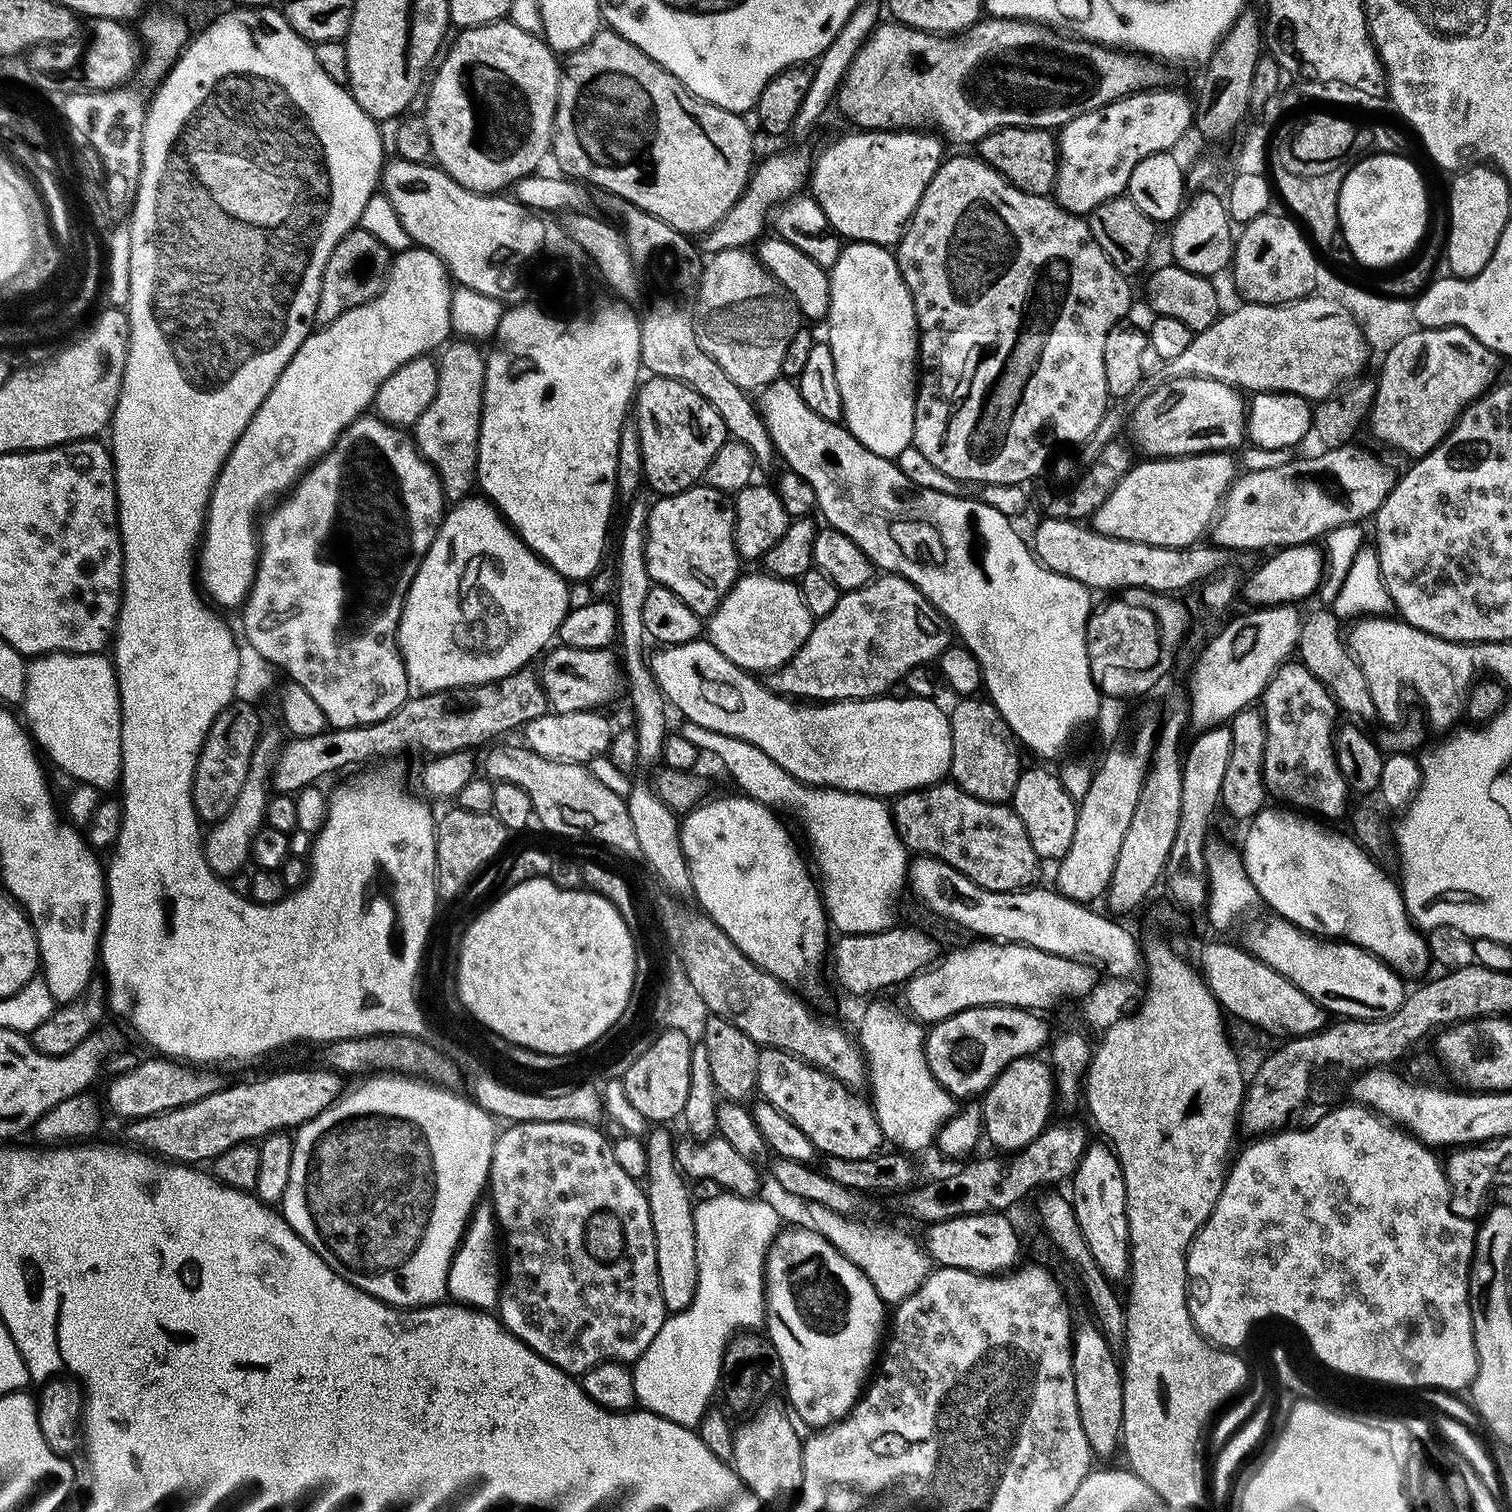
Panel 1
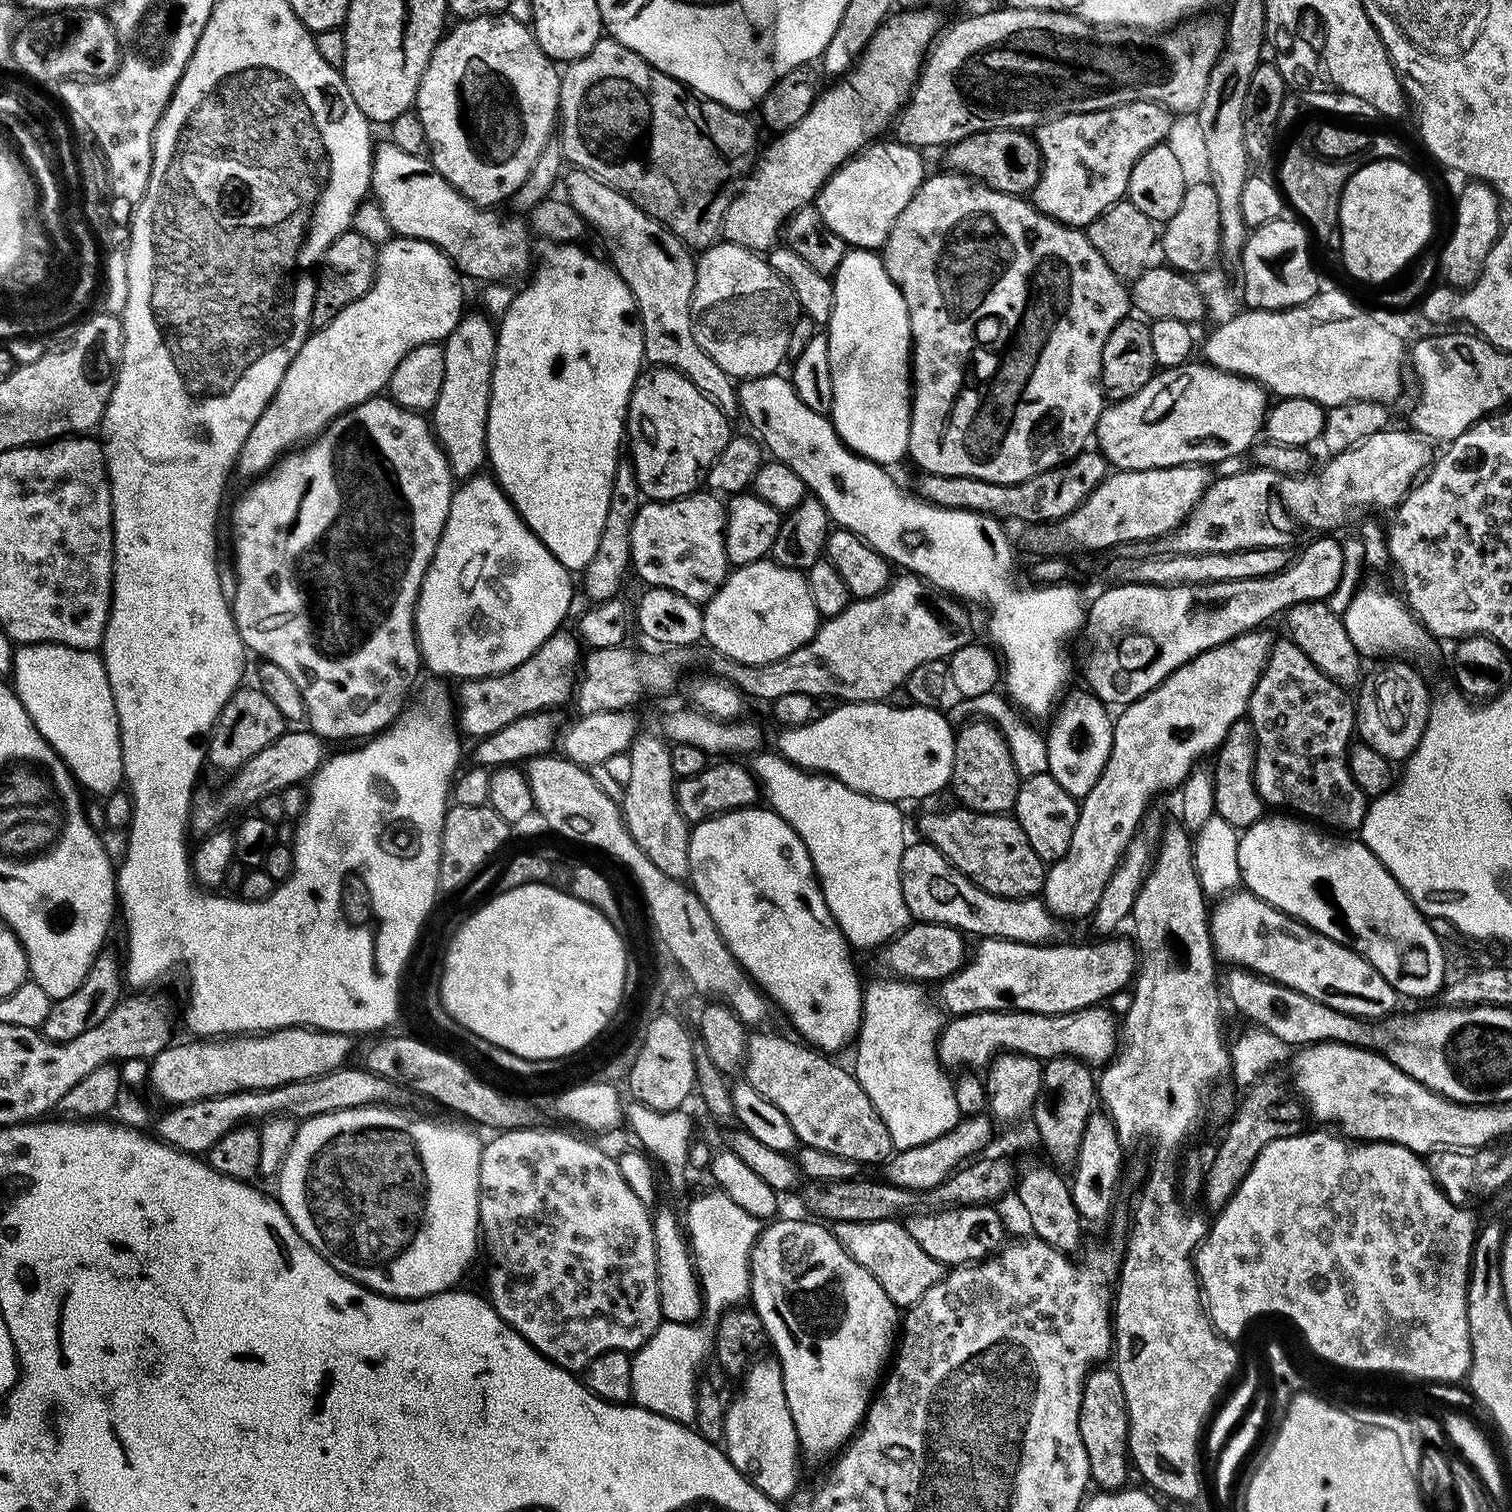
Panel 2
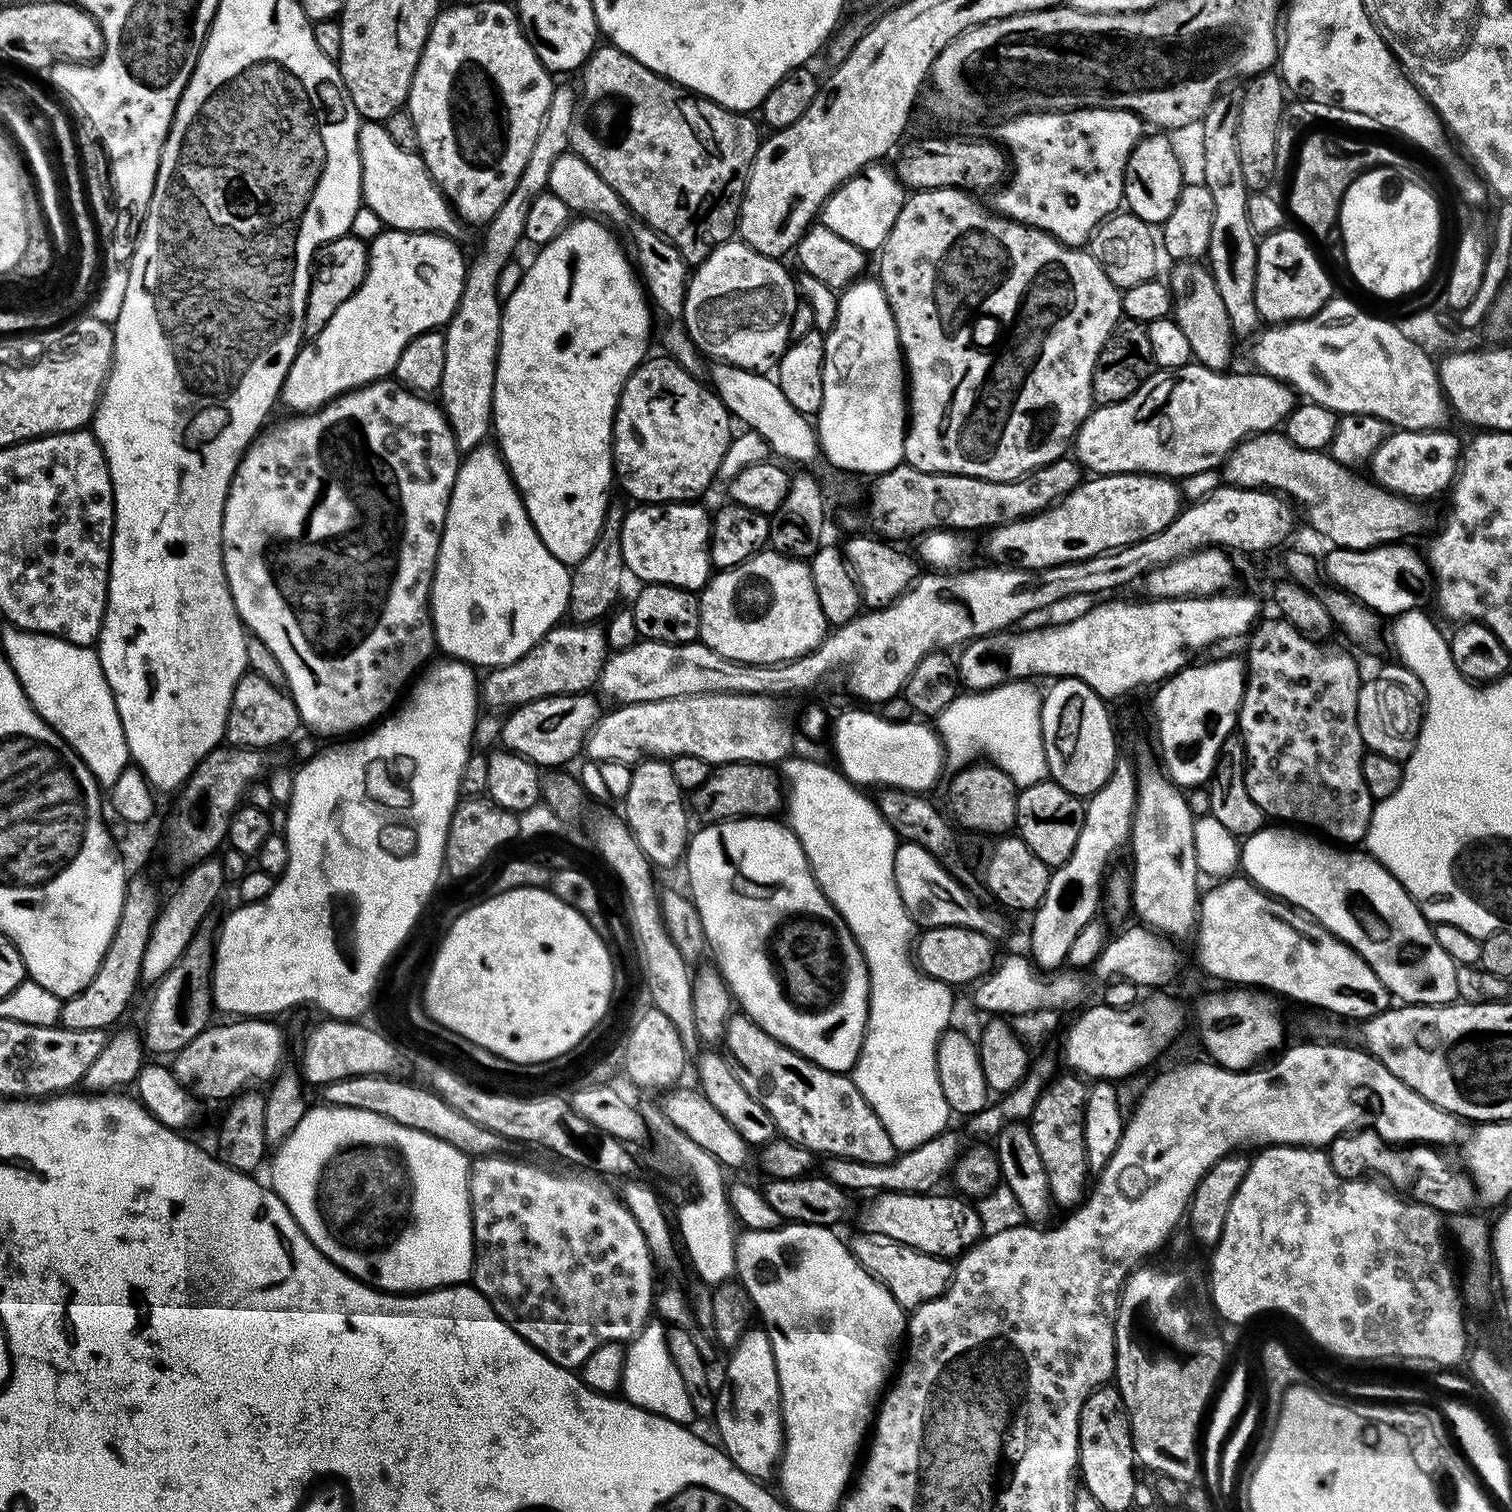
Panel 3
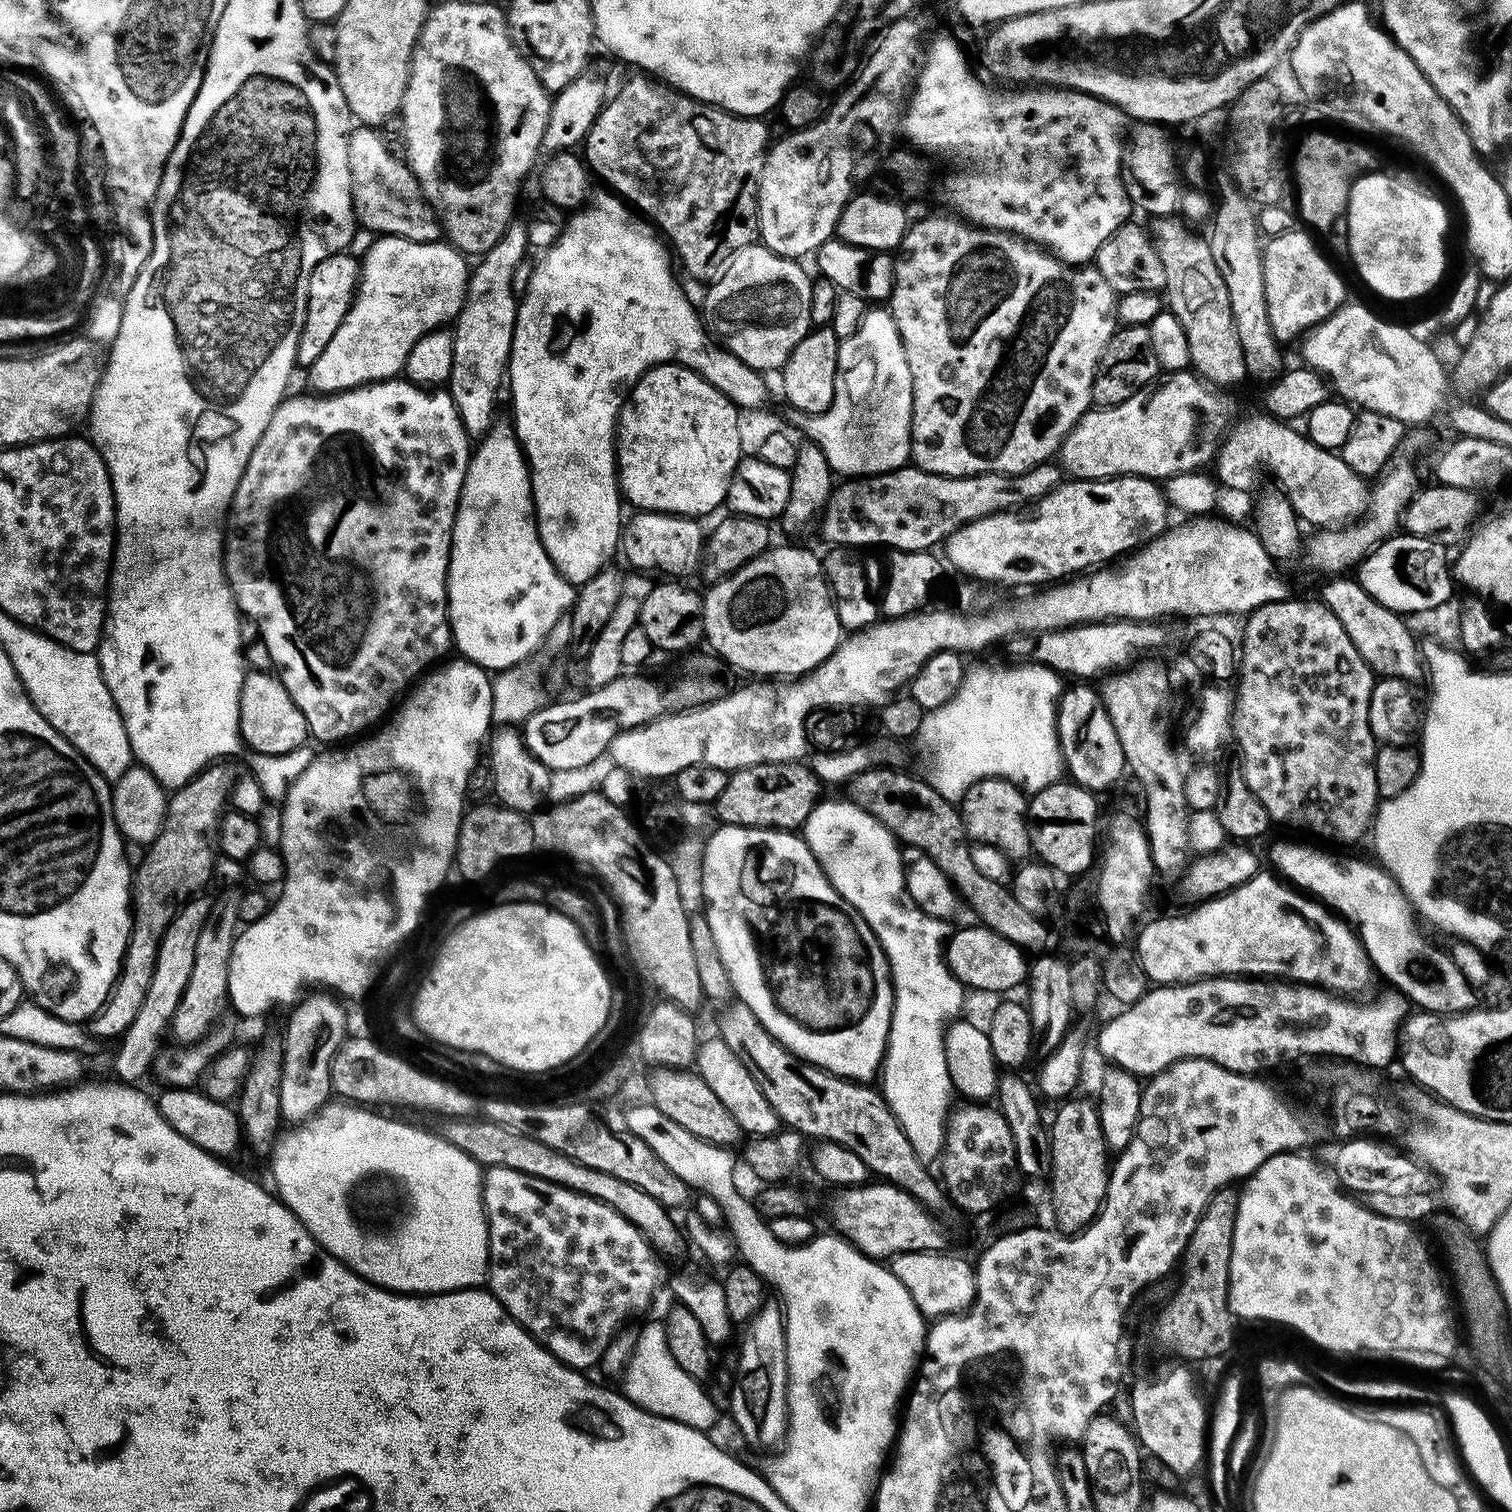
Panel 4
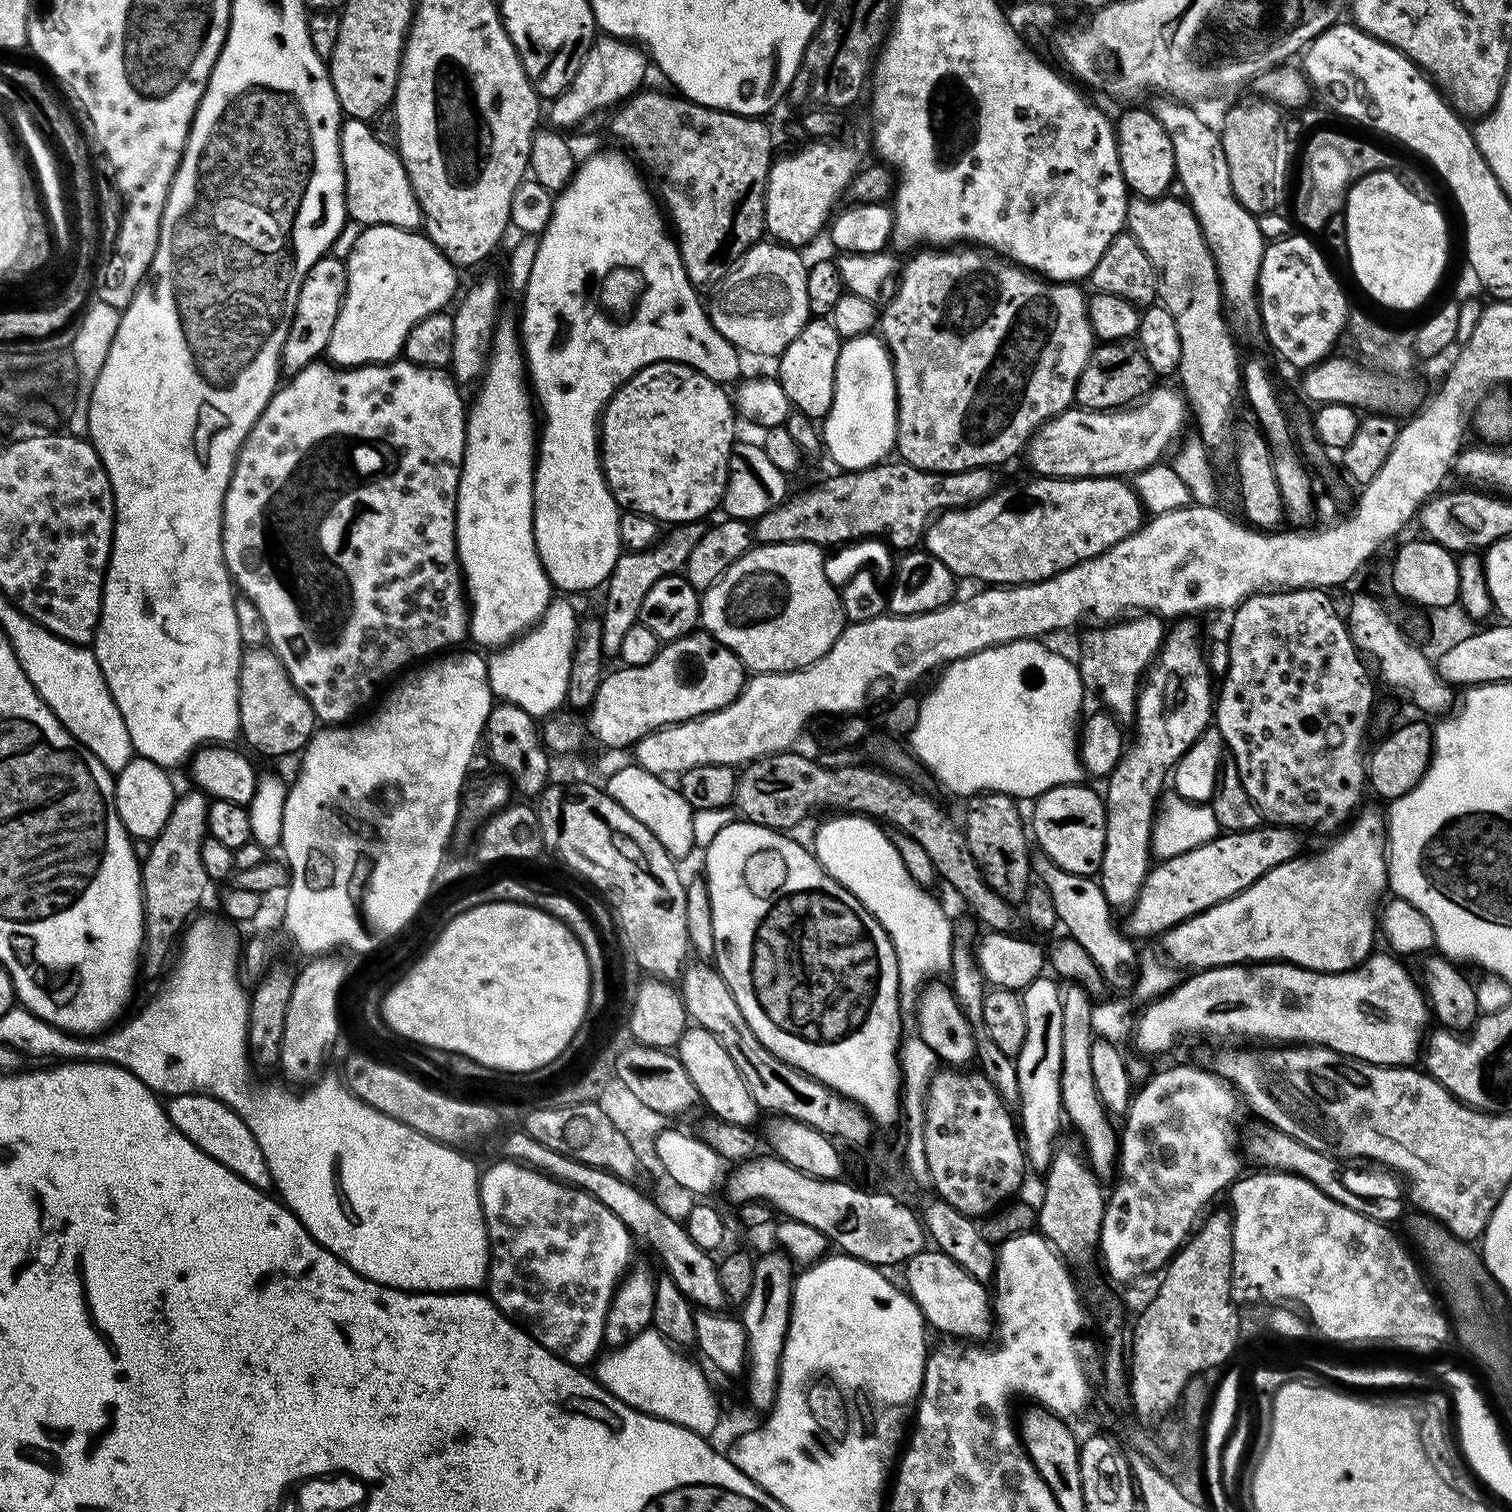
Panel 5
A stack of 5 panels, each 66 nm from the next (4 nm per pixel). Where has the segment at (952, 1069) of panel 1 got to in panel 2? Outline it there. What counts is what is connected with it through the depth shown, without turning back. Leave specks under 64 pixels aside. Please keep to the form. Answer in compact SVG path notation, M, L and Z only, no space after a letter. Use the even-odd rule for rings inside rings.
M1093 1006L1090 1008L1080 1008L1076 1012L1063 1012L1057 1016L1051 1016L1050 1014L1038 1014L1037 1012L972 1012L968 1016L958 1016L949 1019L943 1025L942 1031L940 1033L940 1038L938 1041L938 1055L940 1058L940 1063L945 1069L951 1070L951 1068L964 1068L968 1070L976 1070L972 1068L980 1068L980 1070L987 1069L988 1065L1000 1055L1001 1052L1021 1052L1023 1056L1033 1056L1035 1060L1041 1062L1047 1062L1050 1059L1054 1059L1056 1056L1075 1056L1077 1059L1084 1061L1085 1064L1089 1066L1104 1066L1109 1063L1115 1057L1118 1051L1118 1020L1115 1015L1107 1007L1104 1006Z

